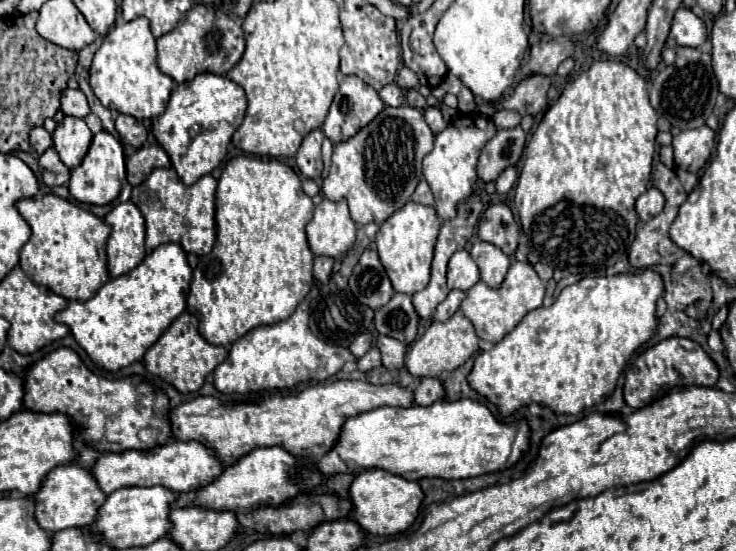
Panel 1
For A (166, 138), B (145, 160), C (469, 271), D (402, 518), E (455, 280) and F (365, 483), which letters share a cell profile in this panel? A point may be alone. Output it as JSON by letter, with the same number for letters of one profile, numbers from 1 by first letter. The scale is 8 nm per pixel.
{"A":1,"B":2,"C":3,"D":4,"E":3,"F":4}

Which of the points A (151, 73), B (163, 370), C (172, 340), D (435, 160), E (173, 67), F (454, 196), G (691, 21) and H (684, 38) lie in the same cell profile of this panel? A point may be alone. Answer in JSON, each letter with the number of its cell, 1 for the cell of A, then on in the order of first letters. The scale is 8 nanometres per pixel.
{"A":1,"B":2,"C":2,"D":3,"E":4,"F":3,"G":5,"H":5}

